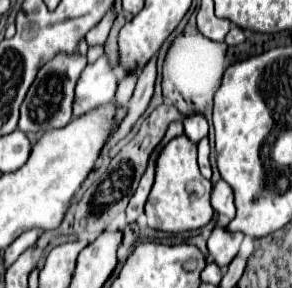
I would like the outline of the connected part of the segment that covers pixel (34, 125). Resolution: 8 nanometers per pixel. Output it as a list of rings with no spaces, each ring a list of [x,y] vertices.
[[[59,54],[39,70],[33,86],[29,88],[29,92],[21,104],[21,118],[19,118],[21,132],[39,132],[39,130],[47,132],[53,128],[63,128],[65,124],[71,122],[71,118],[73,118],[71,116],[73,88],[75,88],[85,64],[87,64],[85,56]]]

